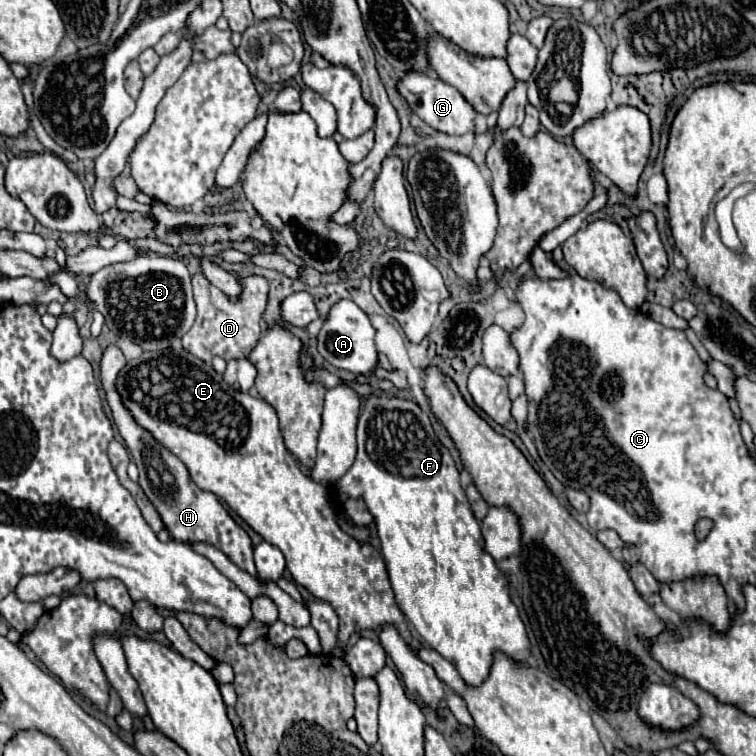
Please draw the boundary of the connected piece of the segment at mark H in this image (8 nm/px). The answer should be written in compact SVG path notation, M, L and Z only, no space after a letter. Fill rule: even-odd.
M109 346L101 360L101 382L107 392L107 402L113 410L119 432L121 432L121 436L139 468L139 486L143 488L145 496L155 506L157 514L161 516L165 528L169 530L171 540L177 540L183 544L209 542L211 546L219 548L225 556L229 556L229 560L233 564L237 564L241 570L257 576L255 562L253 562L253 544L251 544L249 534L241 526L235 524L235 520L229 516L229 512L225 510L225 506L219 502L219 498L215 494L203 492L203 490L199 490L199 494L197 494L195 484L191 482L185 464L175 454L171 454L165 446L155 442L147 430L137 426L133 416L129 414L129 410L121 404L121 396L115 390L115 380L117 380L117 372L125 366L125 362L127 360L125 360L123 352L117 346Z

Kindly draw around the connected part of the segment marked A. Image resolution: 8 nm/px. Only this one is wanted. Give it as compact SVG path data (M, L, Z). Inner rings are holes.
M339 300L331 306L319 330L317 350L335 368L343 368L353 374L369 374L377 366L377 348L373 336L375 336L375 328L371 326L369 316L353 300Z

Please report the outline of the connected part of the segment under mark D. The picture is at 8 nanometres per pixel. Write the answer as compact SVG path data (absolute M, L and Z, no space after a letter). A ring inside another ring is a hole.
M203 274L193 276L193 294L197 302L197 320L191 330L183 336L183 348L203 362L211 362L215 356L225 360L247 358L261 338L261 314L267 304L269 282L261 276L239 278L243 284L243 294L237 302L227 298L219 288L215 288Z

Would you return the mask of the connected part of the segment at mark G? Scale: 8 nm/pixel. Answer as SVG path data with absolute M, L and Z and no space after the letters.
M409 70L409 72L405 72L403 78L397 80L397 92L409 104L413 114L417 114L423 122L427 122L431 128L435 128L439 132L445 132L445 134L451 134L451 136L461 136L461 134L475 130L475 124L473 124L475 110L473 110L473 106L453 86L441 82L433 74Z

